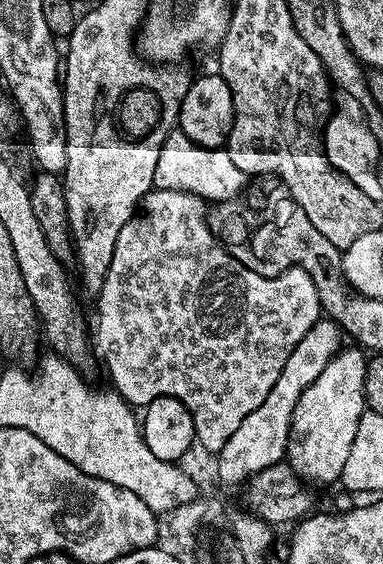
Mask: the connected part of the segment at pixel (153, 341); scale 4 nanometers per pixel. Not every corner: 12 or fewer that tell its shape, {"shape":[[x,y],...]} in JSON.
{"shape":[[149,190],[92,342],[133,408],[220,451],[322,318],[251,271],[206,202]]}

